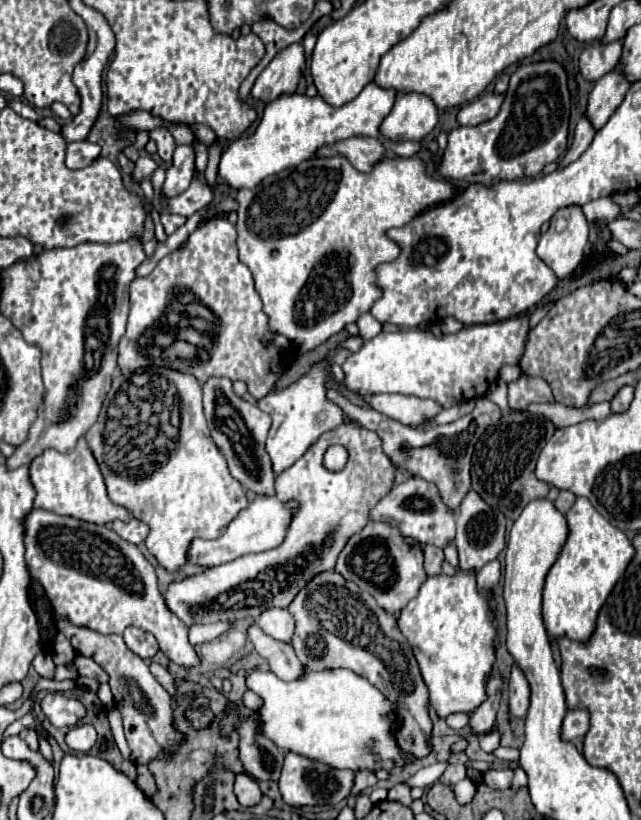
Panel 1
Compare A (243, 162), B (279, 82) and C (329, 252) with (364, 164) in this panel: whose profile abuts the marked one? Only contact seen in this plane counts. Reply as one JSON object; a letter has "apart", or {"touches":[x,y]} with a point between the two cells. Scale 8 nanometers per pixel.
{"A":{"touches":[354,136]},"B":"apart","C":{"touches":[350,162]}}

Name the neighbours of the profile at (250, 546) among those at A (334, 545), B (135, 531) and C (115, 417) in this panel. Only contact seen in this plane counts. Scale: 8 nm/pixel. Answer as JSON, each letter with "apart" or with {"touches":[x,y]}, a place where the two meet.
{"A":{"touches":[274,546]},"B":"apart","C":{"touches":[214,538]}}

